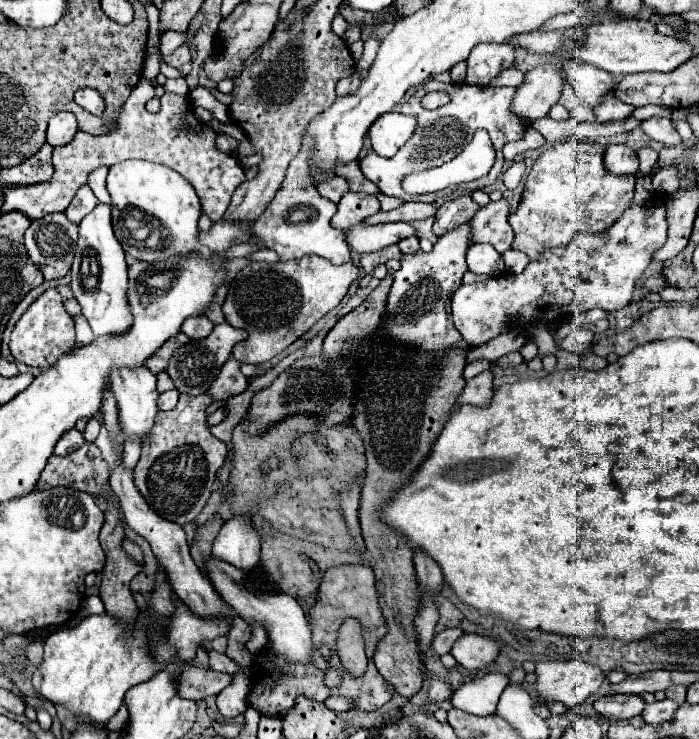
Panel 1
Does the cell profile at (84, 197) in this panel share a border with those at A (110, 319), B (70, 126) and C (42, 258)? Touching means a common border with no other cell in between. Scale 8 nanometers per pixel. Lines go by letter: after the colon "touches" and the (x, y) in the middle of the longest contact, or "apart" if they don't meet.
A: touches (88, 214)
B: apart
C: touches (69, 219)

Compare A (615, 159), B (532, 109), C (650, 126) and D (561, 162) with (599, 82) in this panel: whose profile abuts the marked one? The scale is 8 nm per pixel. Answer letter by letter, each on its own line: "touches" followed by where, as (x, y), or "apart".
A: apart
B: touches (561, 68)
C: apart
D: apart

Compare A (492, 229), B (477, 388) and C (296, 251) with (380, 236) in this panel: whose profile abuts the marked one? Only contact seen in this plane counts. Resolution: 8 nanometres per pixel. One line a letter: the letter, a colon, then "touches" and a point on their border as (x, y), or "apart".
A: apart
B: apart
C: touches (345, 241)

